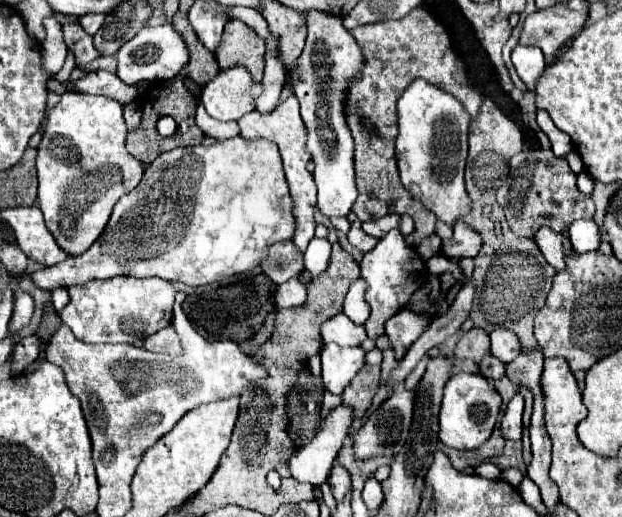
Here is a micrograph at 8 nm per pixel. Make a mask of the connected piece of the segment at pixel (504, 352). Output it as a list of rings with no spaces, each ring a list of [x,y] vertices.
[[[496,328],[490,332],[490,340],[492,340],[492,348],[490,352],[502,360],[502,362],[510,362],[518,356],[520,352],[520,342],[516,338],[514,332],[506,330],[506,328]]]

